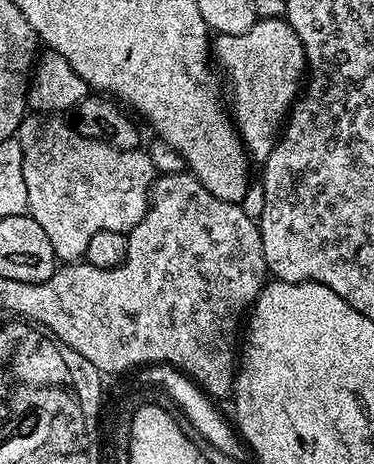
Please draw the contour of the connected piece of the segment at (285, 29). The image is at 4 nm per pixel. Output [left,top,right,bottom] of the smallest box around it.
[212,17,307,162]

